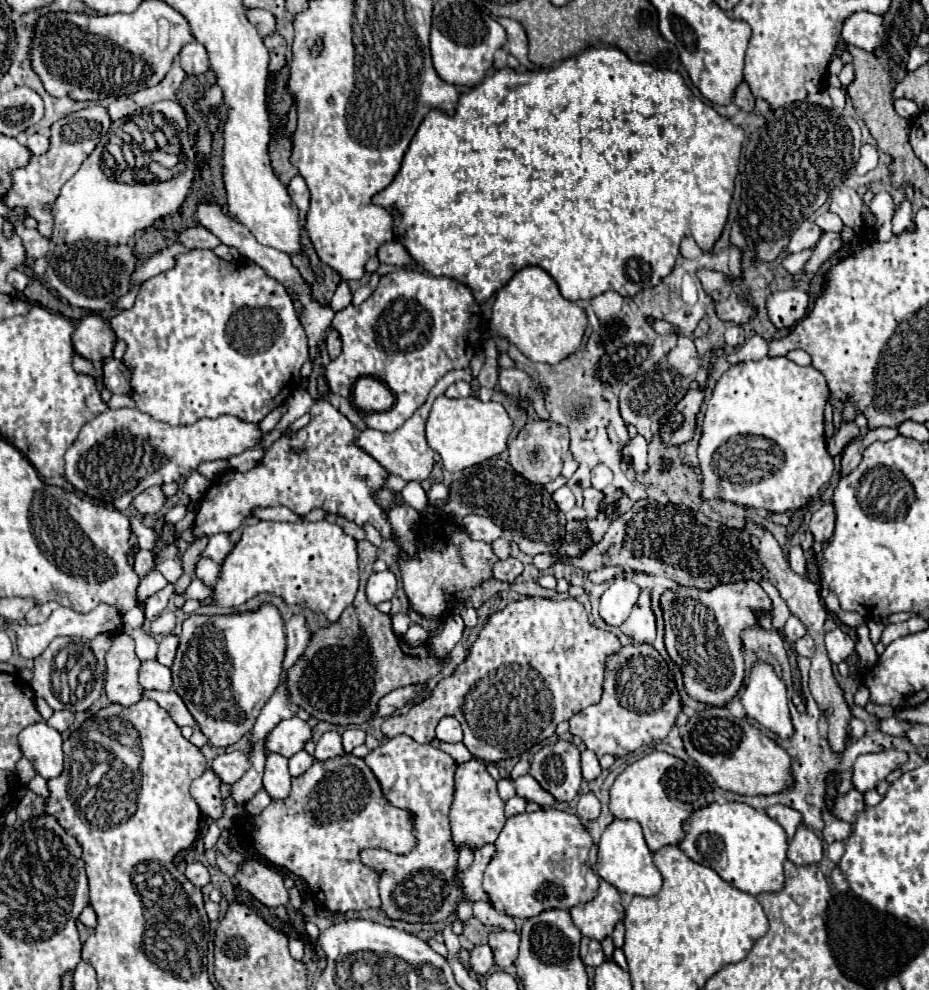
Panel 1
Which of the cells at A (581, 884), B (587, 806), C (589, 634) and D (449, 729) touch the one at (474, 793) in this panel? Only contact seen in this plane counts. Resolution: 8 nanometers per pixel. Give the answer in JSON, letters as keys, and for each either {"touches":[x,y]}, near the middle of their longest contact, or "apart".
{"A":{"touches":[500,830]},"B":"apart","C":{"touches":[480,759]},"D":"apart"}

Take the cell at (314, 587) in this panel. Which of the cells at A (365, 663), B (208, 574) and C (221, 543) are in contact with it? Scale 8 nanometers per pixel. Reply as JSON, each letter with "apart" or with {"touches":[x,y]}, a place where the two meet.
{"A":{"touches":[357,585]},"B":{"touches":[218,577]},"C":{"touches":[227,555]}}

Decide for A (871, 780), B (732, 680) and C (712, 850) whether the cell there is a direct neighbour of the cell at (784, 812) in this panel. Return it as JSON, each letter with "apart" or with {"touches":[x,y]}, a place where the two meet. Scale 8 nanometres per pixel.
{"A":"apart","B":"apart","C":{"touches":[778,823]}}

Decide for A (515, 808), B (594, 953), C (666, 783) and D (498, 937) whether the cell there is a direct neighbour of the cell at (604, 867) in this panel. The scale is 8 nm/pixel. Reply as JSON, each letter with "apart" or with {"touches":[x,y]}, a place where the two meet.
{"A":"apart","B":"apart","C":{"touches":[642,831]},"D":"apart"}

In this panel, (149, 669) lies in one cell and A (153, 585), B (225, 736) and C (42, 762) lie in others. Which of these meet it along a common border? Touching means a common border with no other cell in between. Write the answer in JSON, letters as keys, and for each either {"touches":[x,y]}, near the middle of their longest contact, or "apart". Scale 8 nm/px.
{"A":"apart","B":{"touches":[171,677]},"C":"apart"}

